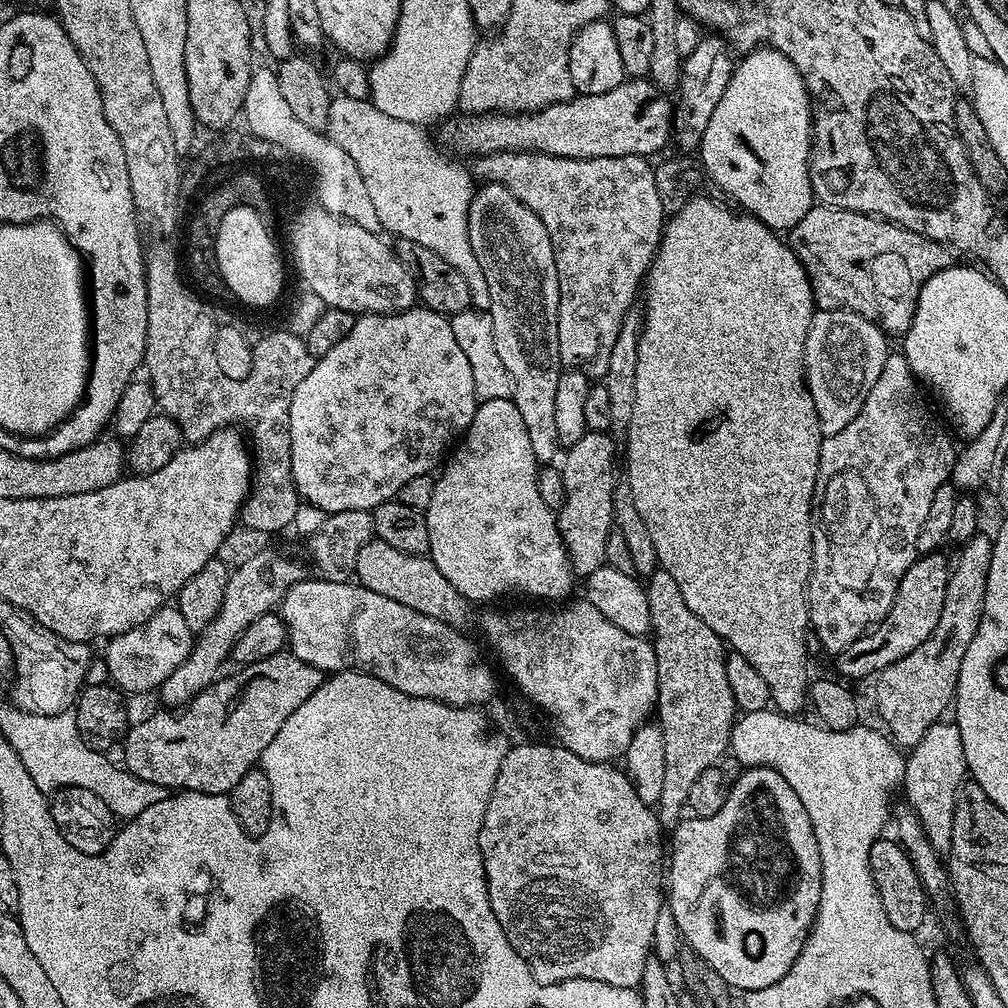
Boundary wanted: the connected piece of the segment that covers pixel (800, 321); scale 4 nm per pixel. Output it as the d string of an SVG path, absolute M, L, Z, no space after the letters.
M697 194L691 200L687 200L677 212L671 213L667 217L664 233L660 235L660 244L656 247L656 255L652 257L652 265L648 267L646 283L643 285L642 292L648 295L644 300L642 307L642 327L640 329L640 341L638 342L638 366L636 367L636 377L634 378L634 414L630 418L626 429L628 435L628 479L626 485L630 494L634 498L634 506L638 506L638 514L642 514L642 522L646 522L646 530L650 530L650 539L654 541L654 550L659 567L678 582L678 590L682 590L682 598L686 606L714 634L724 641L725 645L735 655L746 658L766 686L770 690L770 701L774 705L775 711L785 714L800 714L803 708L806 708L806 701L810 696L810 675L808 676L808 636L810 640L810 625L808 622L808 579L812 573L812 498L816 495L816 479L818 478L818 466L820 465L820 427L818 426L818 414L814 410L814 402L808 393L808 386L804 382L804 343L806 334L810 330L810 322L814 313L817 311L816 303L812 301L812 287L808 281L806 270L802 262L793 254L792 249L788 247L783 239L780 240L773 229L768 228L755 216L749 216L740 210L733 210L731 207L723 208L716 200L707 200L703 194Z

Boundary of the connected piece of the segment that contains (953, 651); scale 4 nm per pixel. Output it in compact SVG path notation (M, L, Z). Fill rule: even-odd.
M984 534L972 536L959 549L960 557L954 560L954 567L951 569L946 586L946 598L942 618L938 618L938 626L918 650L906 654L906 658L898 658L890 666L886 666L875 677L876 683L876 704L880 707L880 716L888 723L887 731L891 739L897 745L905 749L912 749L918 742L922 742L922 734L930 730L941 719L944 711L949 711L956 695L958 686L958 670L962 670L962 658L969 648L974 634L978 634L978 622L982 622L982 610L986 598L986 578L990 574L990 558L992 557L992 540L984 537Z

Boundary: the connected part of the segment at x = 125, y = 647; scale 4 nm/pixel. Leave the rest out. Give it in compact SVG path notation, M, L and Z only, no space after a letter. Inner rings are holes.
M175 606L159 608L142 626L126 630L107 641L108 653L104 660L112 675L111 683L128 694L159 689L160 684L186 662L193 643L193 630L186 626L186 618L182 618L180 609Z

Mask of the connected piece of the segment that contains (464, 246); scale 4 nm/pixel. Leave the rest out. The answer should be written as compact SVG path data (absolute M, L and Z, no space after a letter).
M337 95L332 101L332 111L328 114L326 132L336 144L342 146L342 150L350 154L350 158L354 158L354 166L358 166L366 194L378 214L381 229L385 233L393 232L393 237L418 242L418 246L434 250L438 258L446 258L446 262L450 262L450 266L454 266L454 270L466 278L466 286L470 286L472 295L471 307L487 310L490 306L490 290L486 286L482 266L478 266L478 258L474 258L474 250L470 250L468 233L468 211L474 191L473 173L447 160L432 145L431 138L424 133L427 131L421 125L398 122L398 118L390 118L390 114L382 114L377 108L371 107L368 100Z

